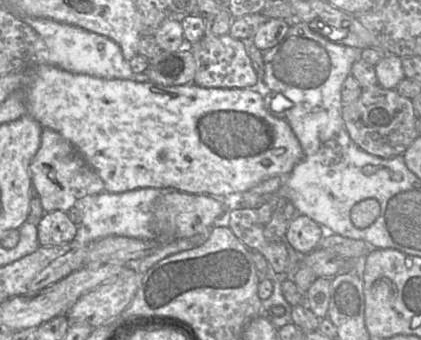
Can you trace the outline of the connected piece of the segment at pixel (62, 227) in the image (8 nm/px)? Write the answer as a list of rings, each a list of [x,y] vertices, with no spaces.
[[[65,211],[45,213],[37,225],[40,246],[65,245],[74,240],[78,226]]]

